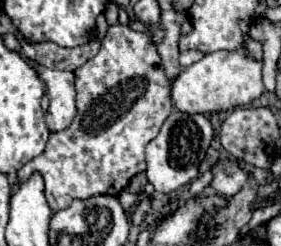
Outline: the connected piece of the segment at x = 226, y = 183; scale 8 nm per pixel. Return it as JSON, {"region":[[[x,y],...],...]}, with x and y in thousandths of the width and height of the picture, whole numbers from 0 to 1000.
{"region":[[[833,642],[783,650],[754,691],[762,691],[762,732],[747,756],[790,797],[819,805],[847,789],[875,740],[875,699],[840,667]]]}

